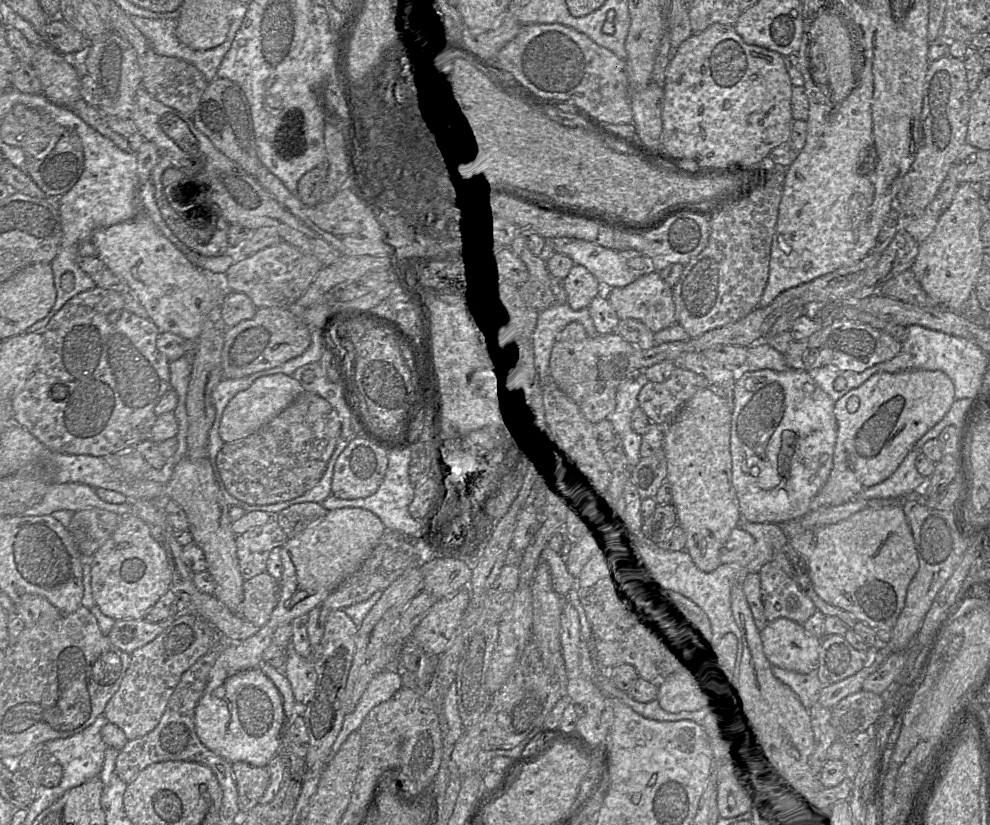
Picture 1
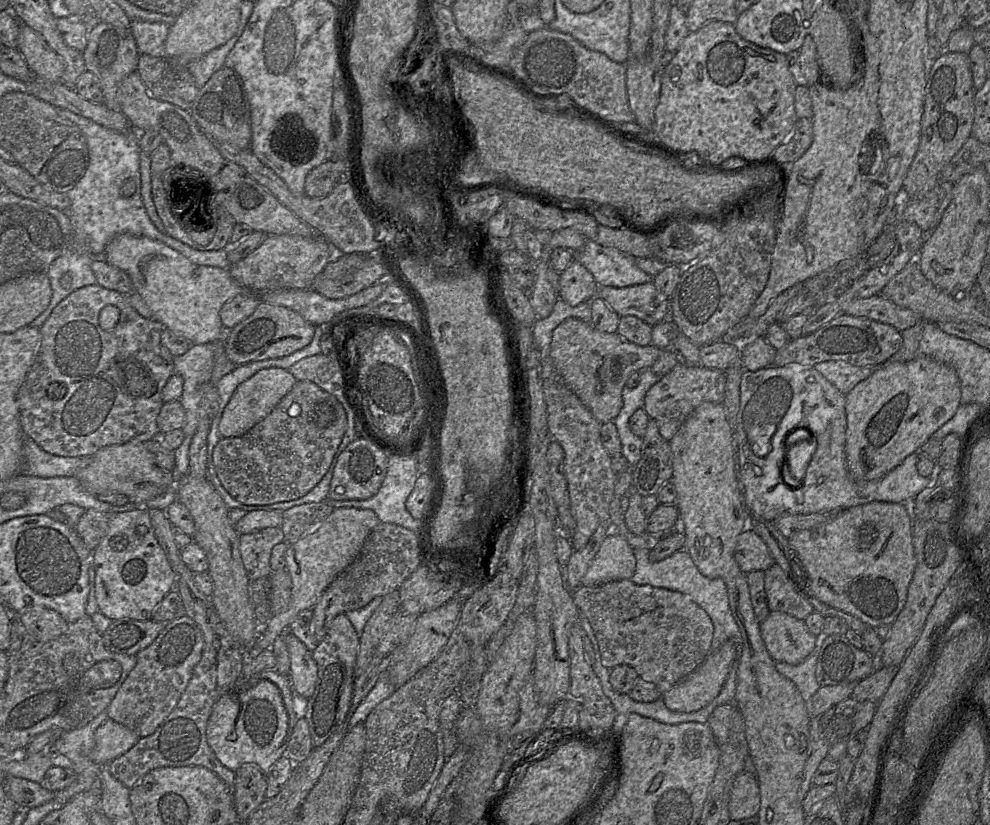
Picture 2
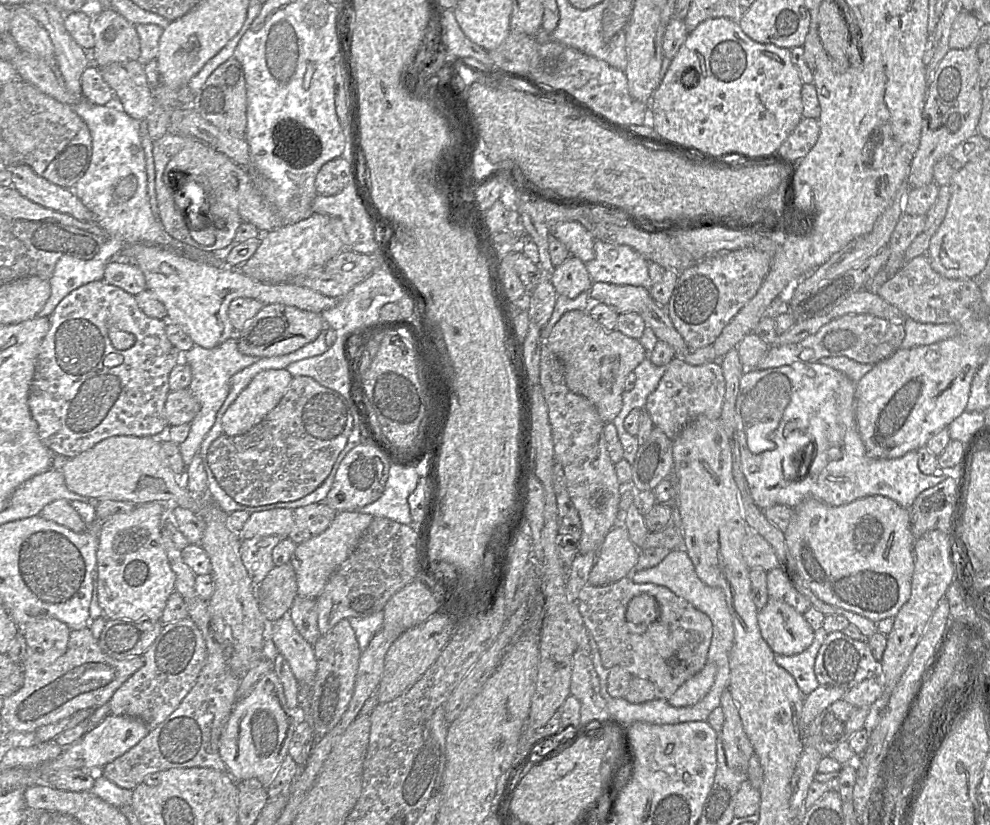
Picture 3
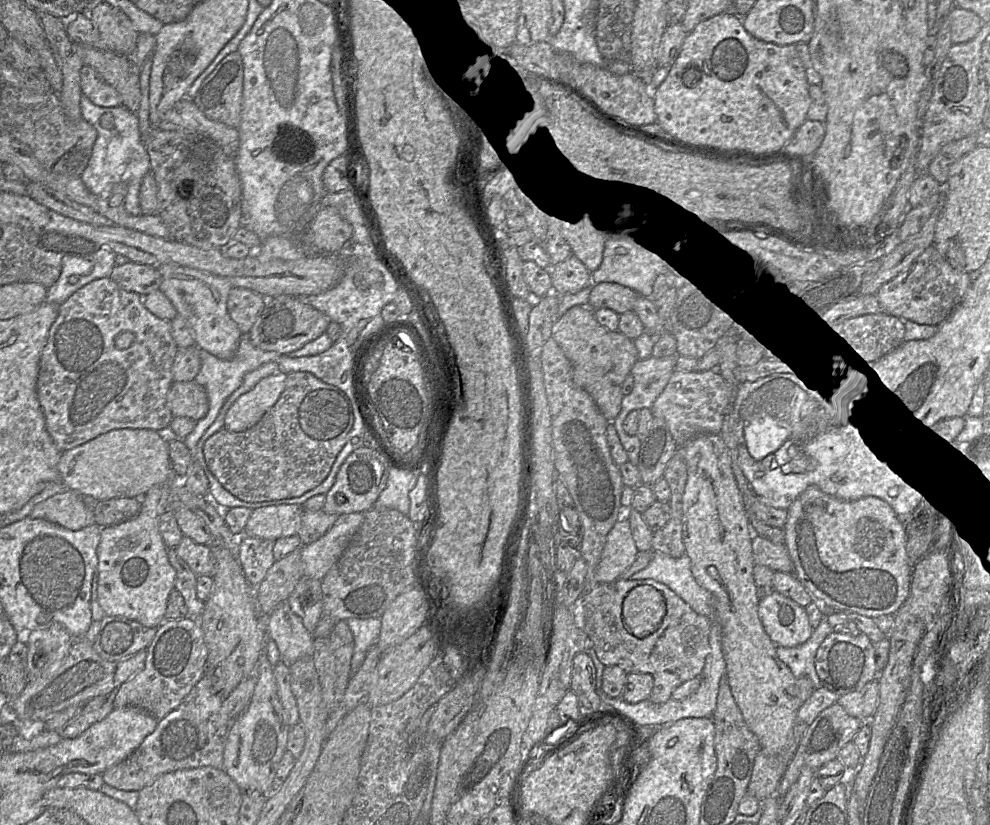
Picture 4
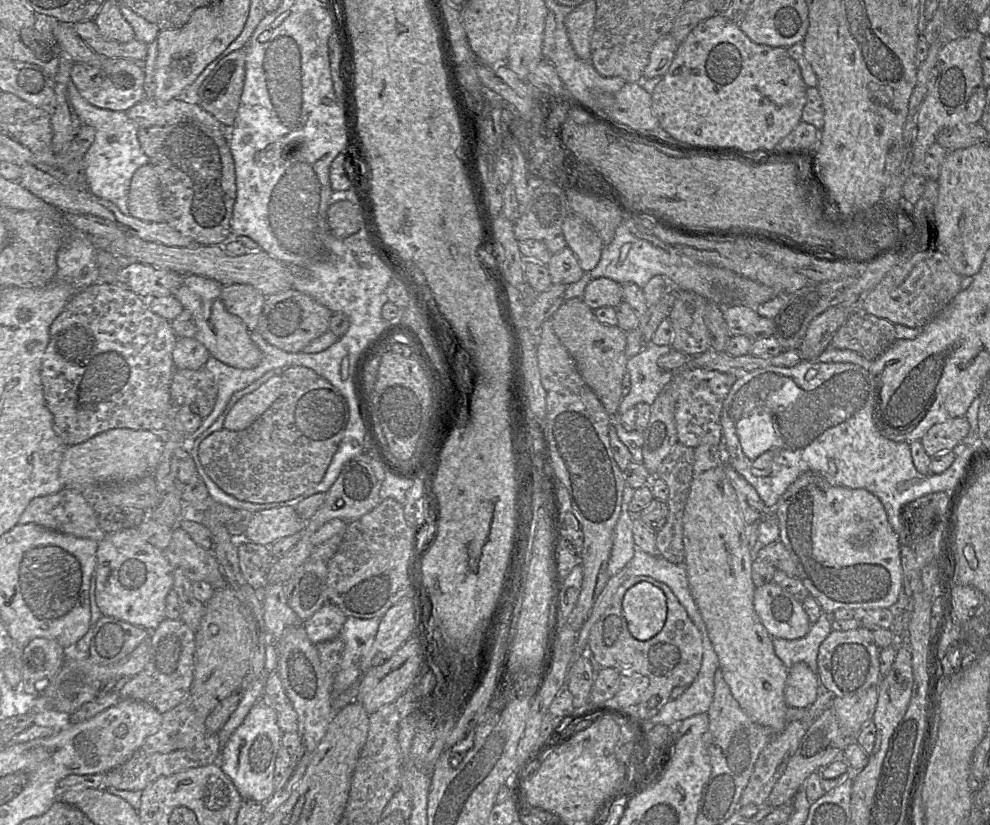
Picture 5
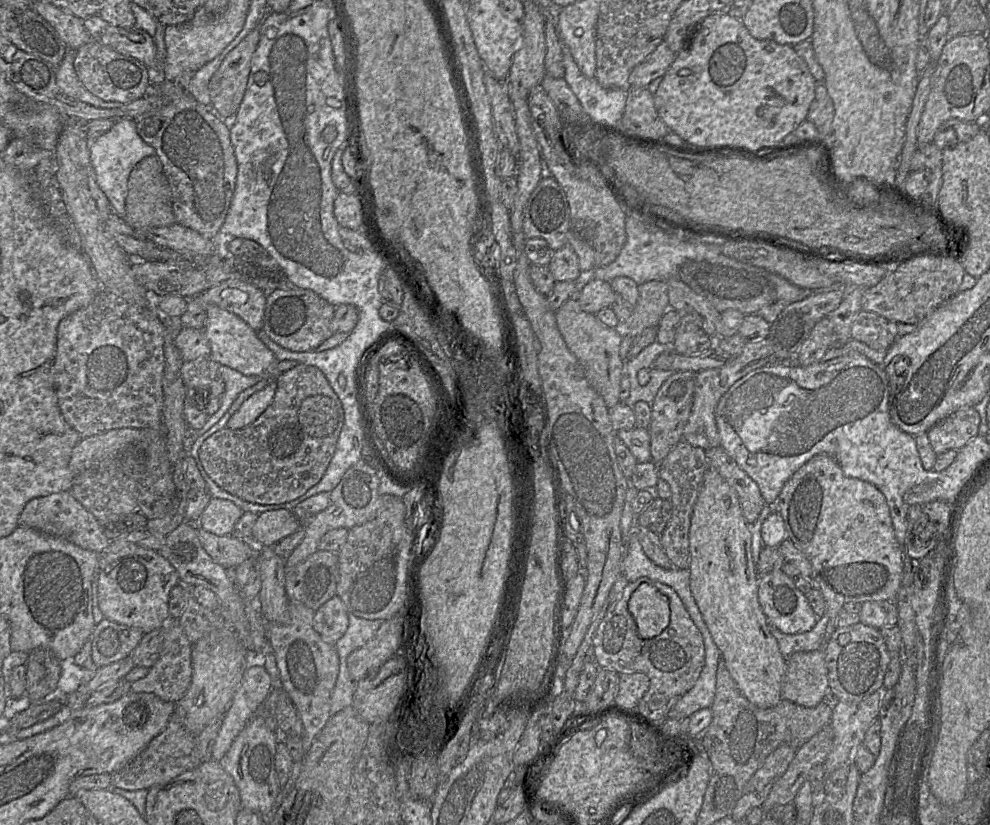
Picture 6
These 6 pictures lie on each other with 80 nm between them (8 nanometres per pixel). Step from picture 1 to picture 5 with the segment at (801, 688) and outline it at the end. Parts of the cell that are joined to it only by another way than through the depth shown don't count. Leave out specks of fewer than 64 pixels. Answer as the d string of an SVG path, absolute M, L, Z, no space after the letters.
M822 612L804 637L795 640L772 639L776 655L788 669L796 663L804 662L818 675L819 647L832 631L832 619L832 614Z

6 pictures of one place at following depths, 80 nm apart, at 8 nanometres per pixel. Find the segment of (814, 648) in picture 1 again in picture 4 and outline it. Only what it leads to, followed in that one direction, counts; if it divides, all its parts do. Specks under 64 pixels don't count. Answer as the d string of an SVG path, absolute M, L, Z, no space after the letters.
M775 590L759 600L758 615L776 646L799 646L810 638L814 630L805 608Z

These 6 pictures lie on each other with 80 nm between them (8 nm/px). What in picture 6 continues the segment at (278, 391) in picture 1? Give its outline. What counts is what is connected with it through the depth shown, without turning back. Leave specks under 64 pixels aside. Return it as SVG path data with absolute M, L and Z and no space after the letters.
M276 380L269 382L263 389L247 398L231 416L226 427L242 429L253 423L270 405L276 392Z

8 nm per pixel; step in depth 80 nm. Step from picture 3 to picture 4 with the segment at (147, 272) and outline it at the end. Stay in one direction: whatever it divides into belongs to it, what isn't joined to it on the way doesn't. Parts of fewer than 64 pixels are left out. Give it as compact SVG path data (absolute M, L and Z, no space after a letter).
M163 264L158 268L162 280L159 290L172 302L194 332L195 345L222 359L232 359L239 346L242 332L228 313L227 301L232 283L225 277L195 268Z

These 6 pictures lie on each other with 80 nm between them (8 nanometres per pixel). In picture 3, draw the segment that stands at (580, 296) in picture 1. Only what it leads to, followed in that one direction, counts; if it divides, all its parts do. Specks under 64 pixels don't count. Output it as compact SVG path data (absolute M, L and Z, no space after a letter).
M572 255L561 265L555 267L550 282L558 295L569 299L574 299L582 292L589 291L593 284L585 263Z

